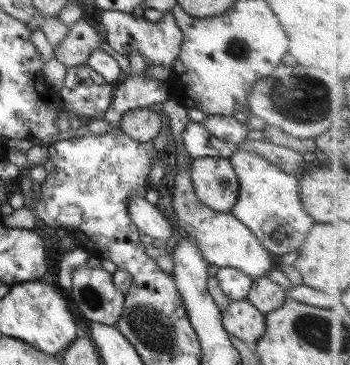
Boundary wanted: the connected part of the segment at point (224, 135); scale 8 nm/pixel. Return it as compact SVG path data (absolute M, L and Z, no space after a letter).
M209 115L202 121L202 125L213 137L232 146L243 143L249 131L240 117Z

